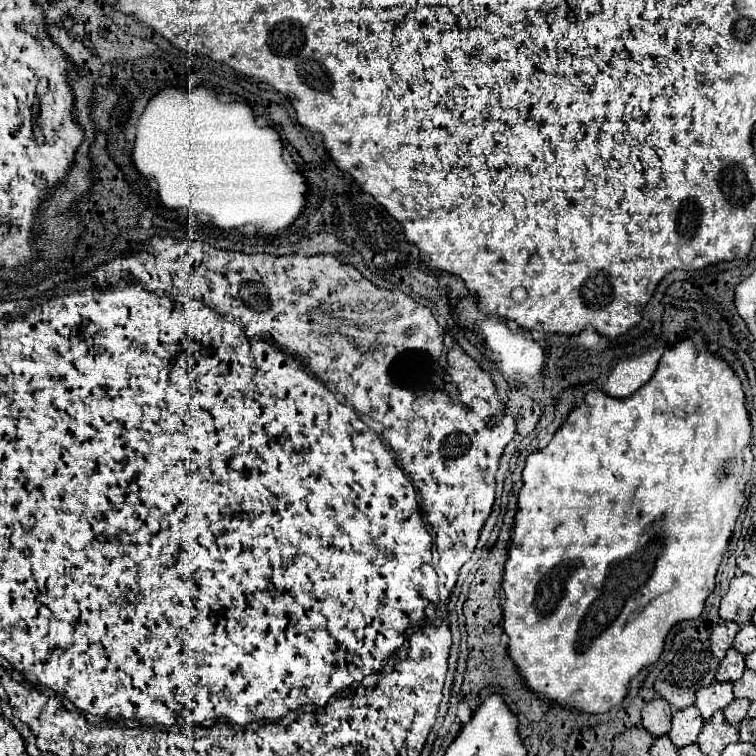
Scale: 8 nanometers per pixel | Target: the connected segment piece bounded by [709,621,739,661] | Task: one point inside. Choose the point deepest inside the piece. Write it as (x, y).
(722, 636)

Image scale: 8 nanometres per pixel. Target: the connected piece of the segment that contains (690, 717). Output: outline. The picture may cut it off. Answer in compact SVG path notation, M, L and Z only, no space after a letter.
M693 705L693 707L687 707L687 709L681 709L681 711L675 711L673 713L673 727L671 727L671 741L677 749L685 747L685 745L691 745L691 743L697 743L697 735L701 733L703 729L703 717L699 713L699 709Z

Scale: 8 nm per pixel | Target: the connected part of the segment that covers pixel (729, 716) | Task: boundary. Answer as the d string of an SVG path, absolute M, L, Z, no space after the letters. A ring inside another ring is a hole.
M735 699L733 703L729 703L729 707L725 707L725 711L723 711L725 719L727 719L731 725L739 725L741 719L745 717L747 709L749 709L749 703L751 703L751 701L747 701L747 699Z

